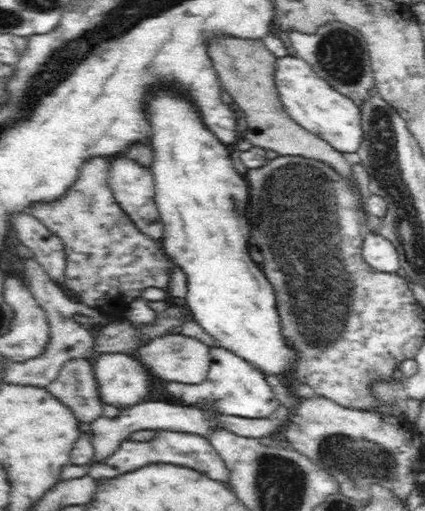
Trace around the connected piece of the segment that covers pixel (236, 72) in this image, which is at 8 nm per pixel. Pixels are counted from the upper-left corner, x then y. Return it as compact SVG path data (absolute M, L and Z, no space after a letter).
M220 40L220 44L212 44L212 62L214 62L214 68L220 76L222 88L232 96L234 102L238 102L238 106L242 108L242 112L248 118L248 130L244 134L244 139L250 141L253 146L274 150L274 152L278 152L280 157L298 155L308 159L321 160L332 167L337 174L344 174L344 176L352 178L350 163L344 159L340 151L332 148L318 135L312 134L310 130L302 128L284 110L275 87L276 58L262 40Z

